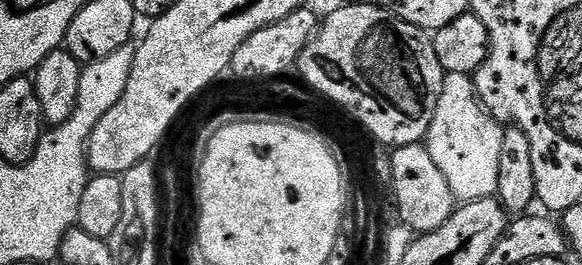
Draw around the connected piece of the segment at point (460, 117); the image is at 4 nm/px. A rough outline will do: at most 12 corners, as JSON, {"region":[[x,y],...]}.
{"region":[[445,73],[426,145],[461,203],[495,195],[505,127]]}

